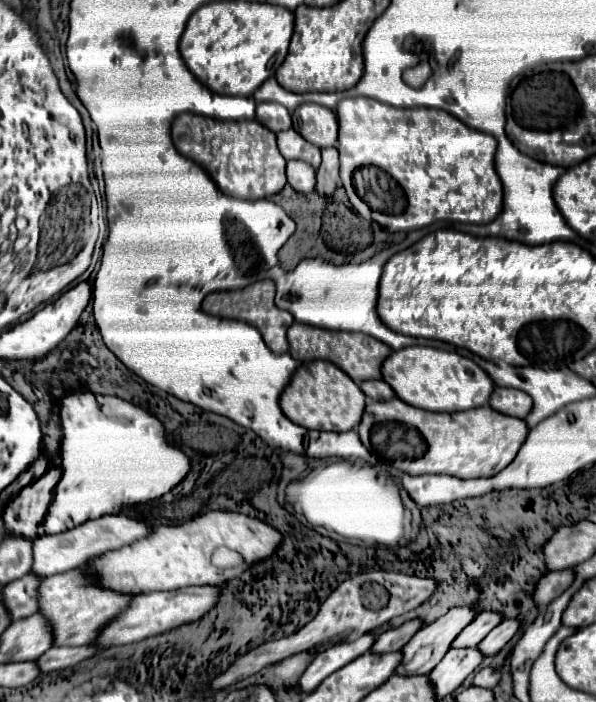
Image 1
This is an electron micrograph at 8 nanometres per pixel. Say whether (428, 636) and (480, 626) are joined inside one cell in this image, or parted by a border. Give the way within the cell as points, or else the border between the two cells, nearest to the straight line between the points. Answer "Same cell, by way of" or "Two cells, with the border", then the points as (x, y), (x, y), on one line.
Two cells, with the border (452, 648), (453, 641), (457, 638), (457, 635), (480, 613)

